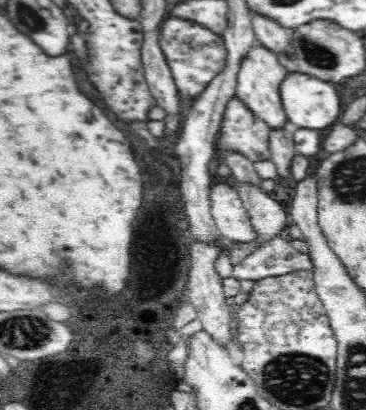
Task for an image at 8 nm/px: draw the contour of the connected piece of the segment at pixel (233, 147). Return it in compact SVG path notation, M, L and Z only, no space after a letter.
M236 98L228 100L223 120L220 124L220 135L216 141L216 148L225 154L242 154L253 163L270 159L268 138L271 128L265 121L258 118L245 104Z

